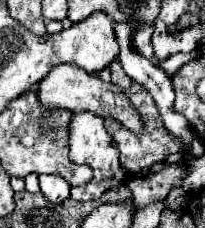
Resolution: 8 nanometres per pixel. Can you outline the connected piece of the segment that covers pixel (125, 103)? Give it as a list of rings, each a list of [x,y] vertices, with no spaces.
[[[67,63],[57,65],[55,69],[51,69],[51,73],[37,87],[39,87],[39,99],[47,107],[63,107],[63,109],[69,109],[73,113],[91,111],[91,113],[95,113],[99,117],[117,119],[129,131],[135,131],[139,135],[143,133],[141,115],[133,107],[131,99],[117,85],[105,83],[97,75],[91,75],[91,73],[87,73],[85,69],[81,69],[77,65],[67,65]]]

